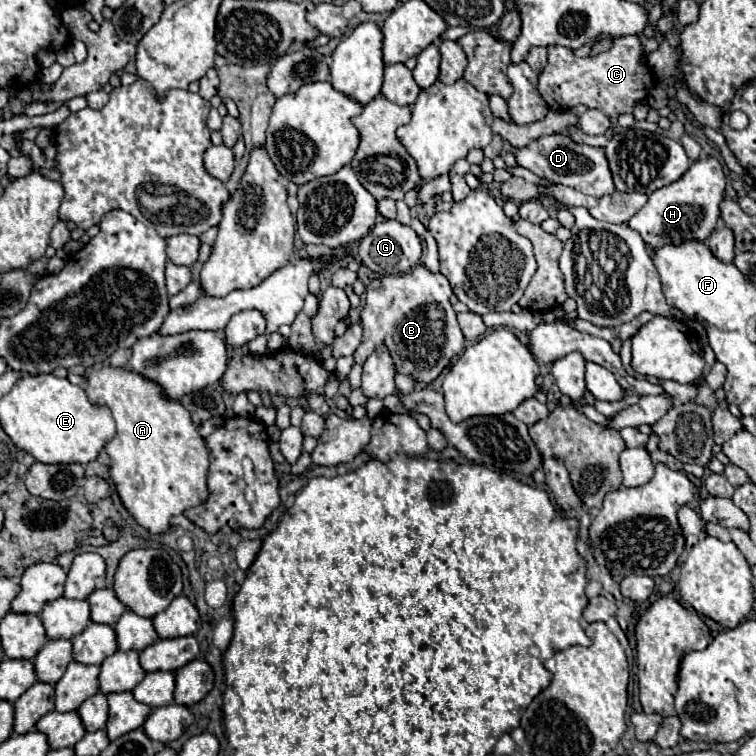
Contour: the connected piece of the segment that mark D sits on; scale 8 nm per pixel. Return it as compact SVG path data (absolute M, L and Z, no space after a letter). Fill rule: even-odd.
M550 134L550 136L540 136L532 140L528 146L516 152L516 162L518 166L524 166L530 172L548 178L554 184L576 188L582 194L588 194L594 198L602 198L606 194L616 192L604 148L594 148L588 144L574 144L574 140L562 134Z

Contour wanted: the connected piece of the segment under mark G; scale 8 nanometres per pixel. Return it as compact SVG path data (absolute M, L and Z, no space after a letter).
M380 220L358 244L358 254L362 264L368 266L372 272L386 276L386 274L400 274L414 268L422 256L422 246L418 234L410 228L400 224L398 220Z

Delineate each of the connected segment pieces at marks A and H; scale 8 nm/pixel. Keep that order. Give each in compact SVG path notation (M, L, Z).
M110 366L88 374L86 392L94 406L106 406L116 420L116 434L104 446L110 456L110 480L124 508L144 530L162 534L170 528L172 516L208 498L208 448L182 404L168 400L160 386L140 374Z
M710 156L700 158L688 168L688 172L680 180L648 194L648 202L626 224L632 230L640 232L646 246L650 246L652 250L662 248L664 240L672 244L680 244L682 240L706 242L720 218L718 206L724 200L724 186L726 186L726 178L720 162Z

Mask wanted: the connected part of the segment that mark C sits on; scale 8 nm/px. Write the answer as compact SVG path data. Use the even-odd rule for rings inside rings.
M626 36L614 40L608 52L578 58L570 48L548 46L548 64L538 76L538 92L552 110L570 110L578 104L598 108L612 120L624 112L632 112L636 102L644 100L654 88L654 76L648 72L646 56L640 44L632 44Z

